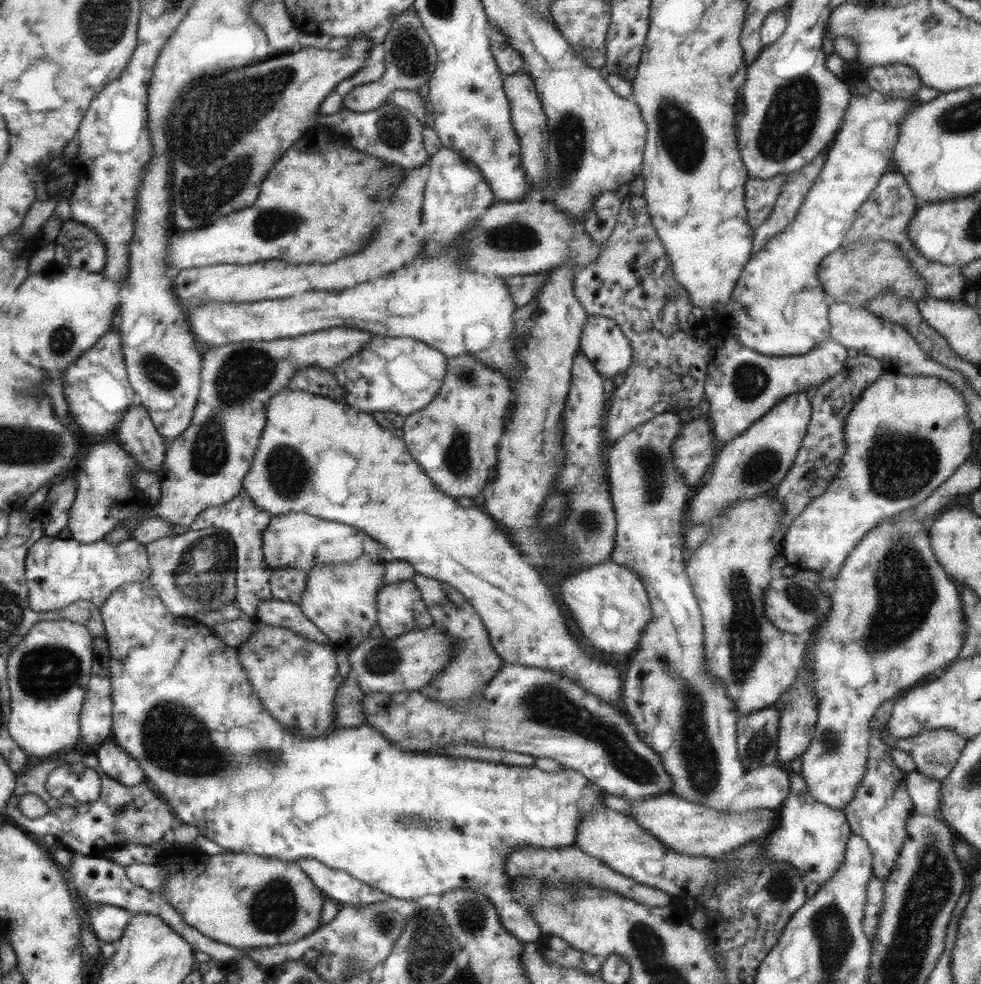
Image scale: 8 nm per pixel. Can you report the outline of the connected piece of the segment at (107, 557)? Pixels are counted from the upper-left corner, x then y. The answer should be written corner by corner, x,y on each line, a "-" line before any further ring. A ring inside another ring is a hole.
44,536
38,539
28,551
25,566
27,591
29,592
29,605
33,611
47,613
48,611
60,610
69,604
79,600
88,601
98,608
110,596
112,591
122,586
135,582
144,582
151,575
148,553
144,544
128,539
118,544
96,541
90,544
82,544
79,540
70,537

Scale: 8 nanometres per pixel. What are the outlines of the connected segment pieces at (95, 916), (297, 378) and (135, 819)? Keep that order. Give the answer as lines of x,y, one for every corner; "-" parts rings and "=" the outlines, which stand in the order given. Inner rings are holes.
101,903
91,906
88,914
92,930
102,944
115,944
132,917
125,909
=
309,366
295,372
294,378
290,381
288,387
316,393
338,402
345,402
345,392
339,385
334,372
319,366
=
63,755
50,757
46,760
35,760
28,766
26,772
18,774
16,786
13,795
8,800
5,808
5,820
16,825
26,832
31,832
39,837
46,834
55,836
56,842
62,843
73,853
85,855
98,855
105,852
111,846
121,844
121,842
135,842
136,844
150,845
155,844
162,838
172,832
177,824
177,819
173,810
166,804
166,801
159,797
145,780
136,786
124,786
104,771
100,771
101,780
100,796
91,803
72,802
70,799
59,800
50,796
45,787
47,776
56,768
58,757
-
24,794
36,794
48,806
49,811
46,816
41,818
28,818
19,807
20,798
-
74,805
77,812
76,818
63,822
56,816
54,810
60,806

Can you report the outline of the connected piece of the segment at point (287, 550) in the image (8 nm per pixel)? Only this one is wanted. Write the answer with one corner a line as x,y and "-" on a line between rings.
288,512
272,516
263,532
263,555
272,569
298,569
308,573
316,563
338,564
358,557
383,562
377,552
377,542
365,532
346,523
324,520
307,512

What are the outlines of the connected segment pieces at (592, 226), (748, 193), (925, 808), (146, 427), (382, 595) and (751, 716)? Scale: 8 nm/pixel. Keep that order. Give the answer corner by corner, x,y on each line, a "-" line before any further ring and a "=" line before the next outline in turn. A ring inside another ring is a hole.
603,192
586,212
583,230
596,244
604,245
611,237
619,220
621,202
615,192
=
776,175
767,179
750,176
745,182
744,205
748,210
748,225
752,232
773,212
786,181
787,175
=
917,770
906,773
906,788
913,802
913,812
932,815
939,810
941,782
933,776
926,776
=
132,405
119,421
115,438
142,469
159,474
168,443
156,430
146,407
=
412,579
383,585
379,589
377,624
386,638
433,625
432,615
=
778,704
758,712
740,715
737,726
737,743
740,761
744,768
760,768
772,765
778,756
778,728
780,728

